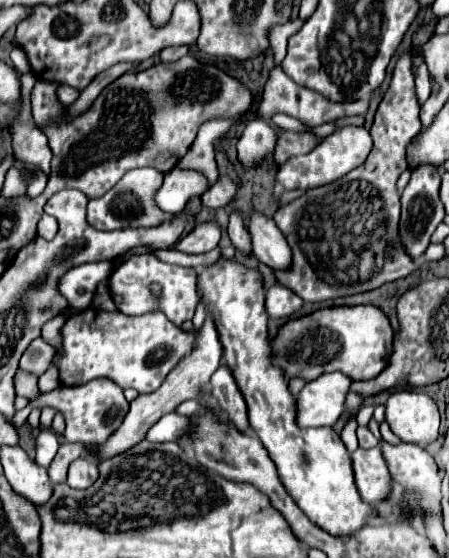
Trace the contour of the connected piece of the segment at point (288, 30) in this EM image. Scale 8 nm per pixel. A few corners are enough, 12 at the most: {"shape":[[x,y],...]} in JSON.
{"shape":[[301,20],[275,26],[269,34],[276,65],[285,58],[287,38],[301,28]]}

